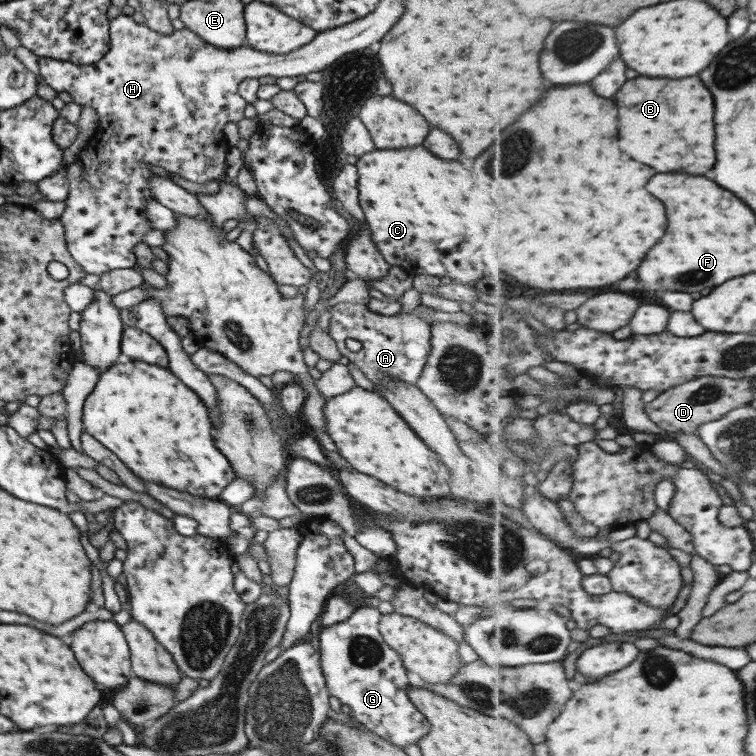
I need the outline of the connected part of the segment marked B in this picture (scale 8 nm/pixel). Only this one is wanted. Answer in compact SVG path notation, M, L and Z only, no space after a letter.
M639 76L635 80L629 80L619 90L619 108L621 148L625 148L625 152L629 152L629 156L633 156L635 160L653 166L657 172L689 172L697 176L707 174L715 166L715 98L699 76L689 80Z

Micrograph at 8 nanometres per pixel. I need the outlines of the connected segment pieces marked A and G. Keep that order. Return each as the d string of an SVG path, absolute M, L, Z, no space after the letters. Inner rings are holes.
M348 302L337 303L327 311L330 312L327 331L341 356L353 363L374 386L385 379L415 384L430 349L430 324L423 318L412 312L383 316L370 311L365 305ZM347 338L358 340L361 343L360 350L349 351L345 347Z
M357 607L347 620L321 629L318 634L320 667L325 677L326 687L331 696L351 709L350 716L369 732L380 739L403 748L406 744L416 744L428 730L427 719L411 704L406 688L407 677L400 656L383 640L378 631L380 612L376 608Z

